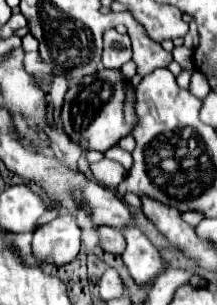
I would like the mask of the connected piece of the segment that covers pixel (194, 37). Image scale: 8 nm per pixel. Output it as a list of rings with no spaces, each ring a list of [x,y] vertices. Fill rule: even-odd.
[[[194,18],[191,19],[191,22],[189,24],[189,32],[184,37],[184,45],[194,50],[199,44],[199,34],[197,30],[197,25],[195,23]]]

